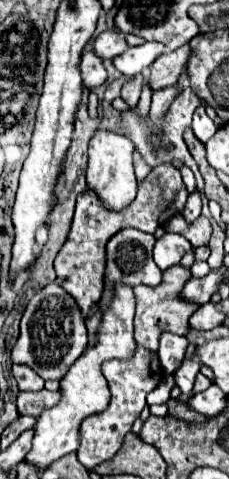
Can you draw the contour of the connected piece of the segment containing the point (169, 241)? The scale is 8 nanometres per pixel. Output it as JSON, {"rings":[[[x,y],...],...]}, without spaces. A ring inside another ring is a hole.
{"rings":[[[164,234],[154,244],[154,262],[160,270],[166,270],[182,260],[186,252],[190,252],[194,246],[182,236],[182,234]]]}

